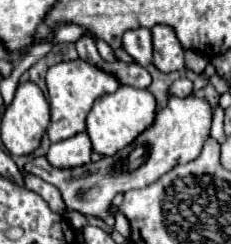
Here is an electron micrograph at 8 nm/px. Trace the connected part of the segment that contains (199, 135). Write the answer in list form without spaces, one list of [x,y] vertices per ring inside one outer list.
[[[199,96],[171,98],[167,106],[157,112],[151,128],[141,132],[127,148],[119,150],[115,156],[103,156],[99,162],[91,162],[89,166],[69,168],[69,170],[53,168],[45,156],[39,156],[33,158],[29,164],[25,164],[25,170],[53,184],[61,192],[65,206],[69,210],[97,216],[105,220],[105,224],[113,226],[115,218],[109,214],[109,206],[115,194],[153,184],[173,166],[195,160],[203,148],[203,142],[209,138],[211,118],[213,118],[213,108],[205,98]]]

